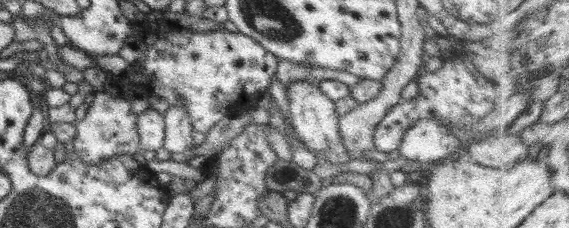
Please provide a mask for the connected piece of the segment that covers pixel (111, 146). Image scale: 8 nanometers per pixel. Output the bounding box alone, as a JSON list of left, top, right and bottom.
[74,91,140,164]

